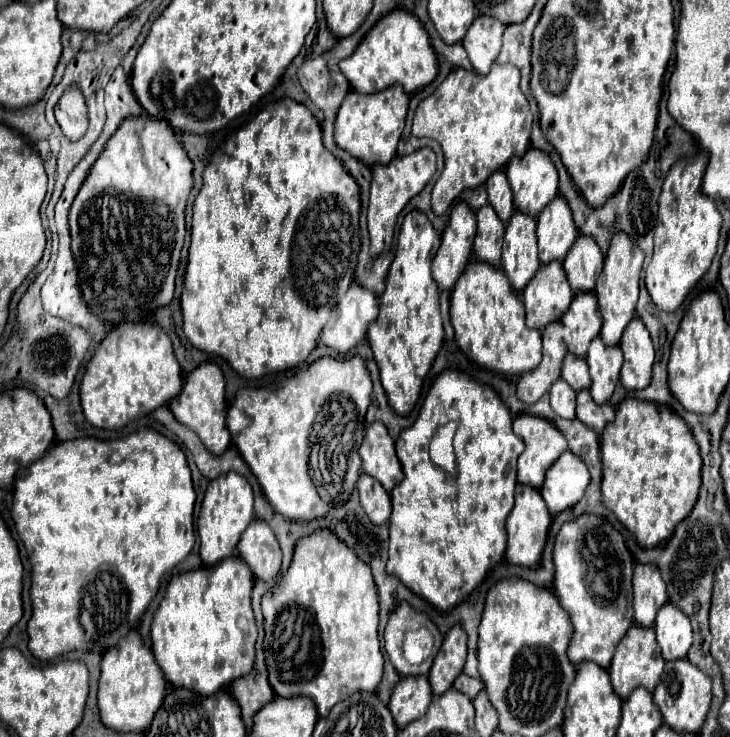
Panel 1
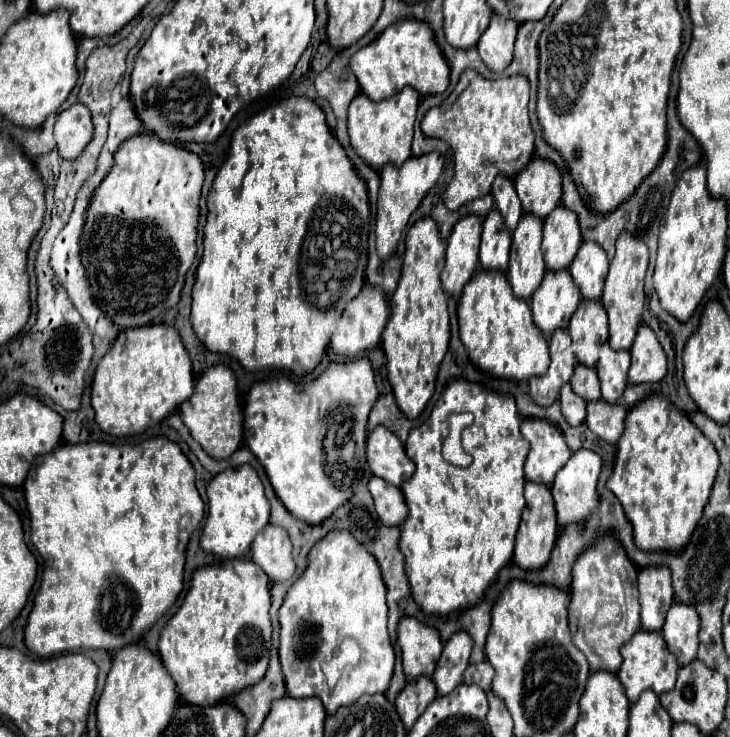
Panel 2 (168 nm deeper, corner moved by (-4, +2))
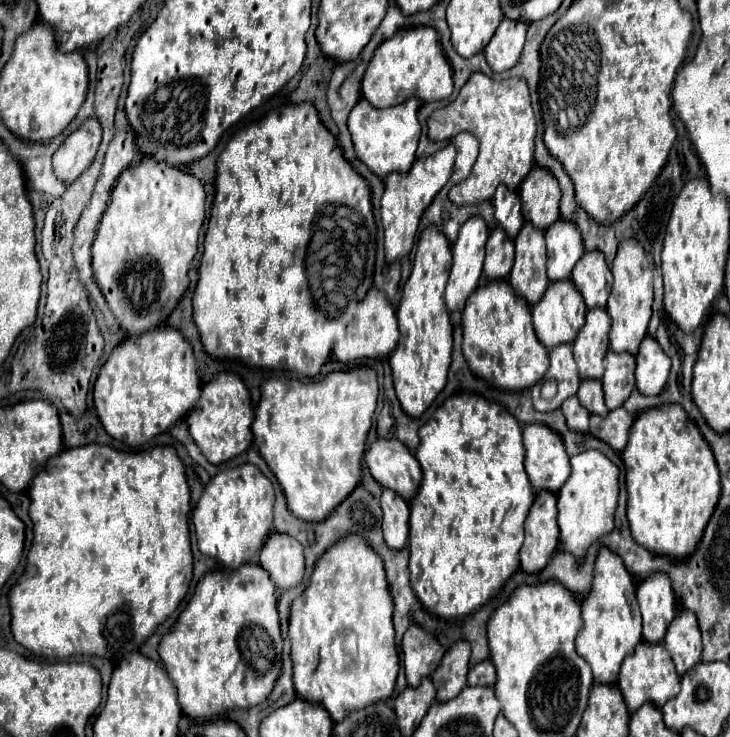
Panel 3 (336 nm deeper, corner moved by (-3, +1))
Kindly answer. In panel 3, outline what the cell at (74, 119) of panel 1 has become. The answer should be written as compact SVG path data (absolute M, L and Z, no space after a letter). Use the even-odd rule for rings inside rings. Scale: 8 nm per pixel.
M88 119L76 133L72 133L60 151L54 153L52 165L58 179L64 183L76 181L84 169L90 167L92 159L96 157L96 151L102 141L102 127L98 119Z

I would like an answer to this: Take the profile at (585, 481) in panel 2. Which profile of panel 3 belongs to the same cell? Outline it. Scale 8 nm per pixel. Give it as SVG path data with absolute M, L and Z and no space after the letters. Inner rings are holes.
M582 451L570 459L572 475L558 491L558 527L562 549L584 559L594 541L614 531L614 513L620 495L620 469L602 451Z

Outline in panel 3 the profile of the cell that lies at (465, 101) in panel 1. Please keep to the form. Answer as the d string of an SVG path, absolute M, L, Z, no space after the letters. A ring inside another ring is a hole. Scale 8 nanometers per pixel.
M474 73L466 85L462 87L460 95L454 99L454 103L450 103L444 109L438 109L434 113L434 119L428 121L428 137L432 141L442 141L448 137L458 135L460 131L468 131L472 135L478 137L480 141L480 157L474 163L472 175L450 189L450 201L456 205L462 203L474 203L474 201L490 201L496 187L500 183L504 183L508 189L516 191L522 183L522 179L528 175L528 171L534 167L534 137L536 137L536 117L530 105L530 95L528 95L528 85L524 83L524 79L502 79L502 81L494 81L482 73Z

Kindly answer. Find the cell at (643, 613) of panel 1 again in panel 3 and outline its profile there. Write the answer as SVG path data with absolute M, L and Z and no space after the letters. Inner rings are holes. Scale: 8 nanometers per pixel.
M650 575L638 585L636 599L644 619L644 641L662 643L668 623L676 617L676 597L668 575Z

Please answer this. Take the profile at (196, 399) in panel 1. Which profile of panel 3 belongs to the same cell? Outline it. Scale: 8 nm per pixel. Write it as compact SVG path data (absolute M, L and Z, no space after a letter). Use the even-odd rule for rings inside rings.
M218 373L204 389L202 397L198 401L198 407L192 409L186 417L188 429L196 445L200 447L202 455L214 463L220 465L242 451L246 451L252 445L252 421L254 421L254 411L252 411L252 401L246 385L242 379L234 373Z

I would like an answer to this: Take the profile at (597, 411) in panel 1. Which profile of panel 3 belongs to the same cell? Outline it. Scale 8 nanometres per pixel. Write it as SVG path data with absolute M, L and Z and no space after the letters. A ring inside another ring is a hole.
M624 407L610 411L608 417L598 417L598 415L590 417L590 433L608 443L616 451L624 451L632 425L634 425L634 415L630 415Z

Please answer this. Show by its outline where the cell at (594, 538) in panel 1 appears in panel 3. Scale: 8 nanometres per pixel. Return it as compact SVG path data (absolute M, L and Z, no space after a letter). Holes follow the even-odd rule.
M606 547L600 549L596 559L592 591L582 601L582 619L584 627L576 637L576 649L590 663L596 683L614 685L622 659L642 641L642 615L638 611L632 575L626 571L622 559Z

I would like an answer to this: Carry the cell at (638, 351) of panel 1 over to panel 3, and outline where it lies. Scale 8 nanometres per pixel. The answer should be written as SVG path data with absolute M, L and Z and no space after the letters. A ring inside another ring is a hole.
M644 337L636 355L636 387L642 395L660 395L670 375L670 359L656 339Z

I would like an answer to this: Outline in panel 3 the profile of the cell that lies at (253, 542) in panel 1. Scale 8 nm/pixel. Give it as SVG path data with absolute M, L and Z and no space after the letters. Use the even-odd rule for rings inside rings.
M272 533L260 551L260 565L270 573L274 585L282 591L296 587L304 577L302 545L286 535Z

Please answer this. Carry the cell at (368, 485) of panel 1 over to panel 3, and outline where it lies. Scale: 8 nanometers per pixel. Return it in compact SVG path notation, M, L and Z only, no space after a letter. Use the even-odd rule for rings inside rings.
M384 489L382 491L382 511L384 511L384 541L392 551L400 551L408 541L408 519L410 519L410 507L408 503L394 491Z

